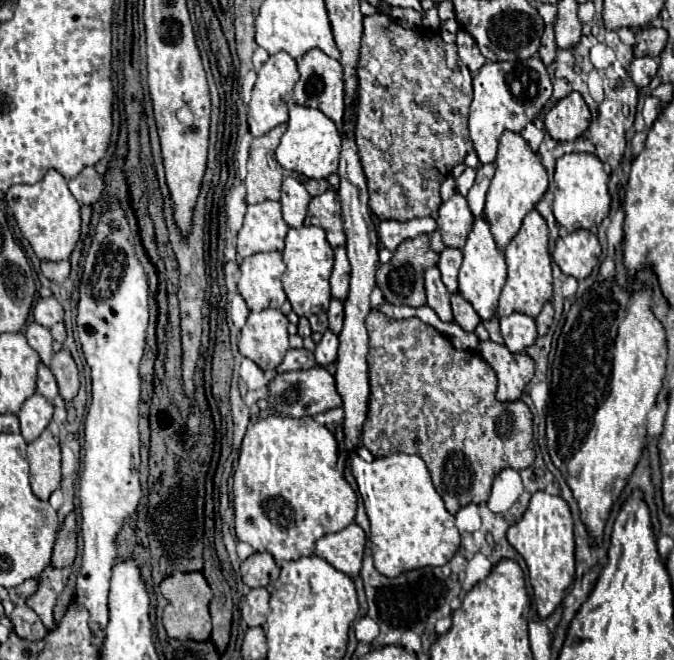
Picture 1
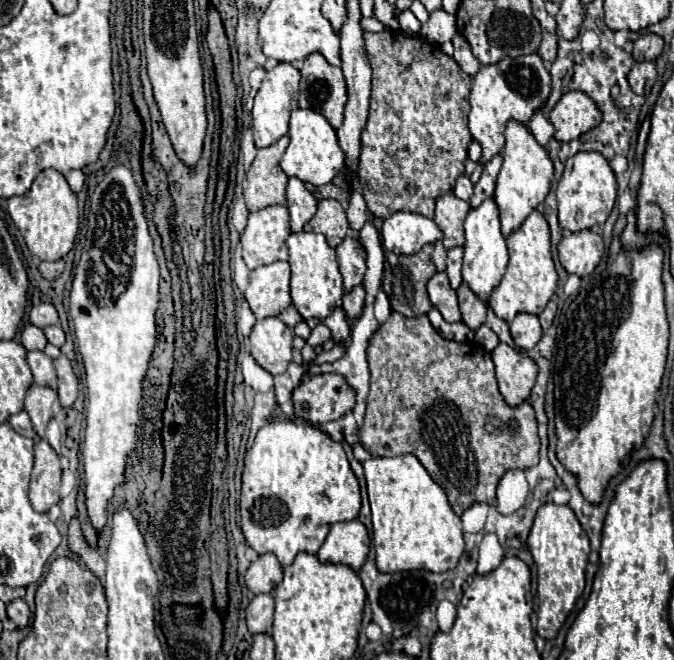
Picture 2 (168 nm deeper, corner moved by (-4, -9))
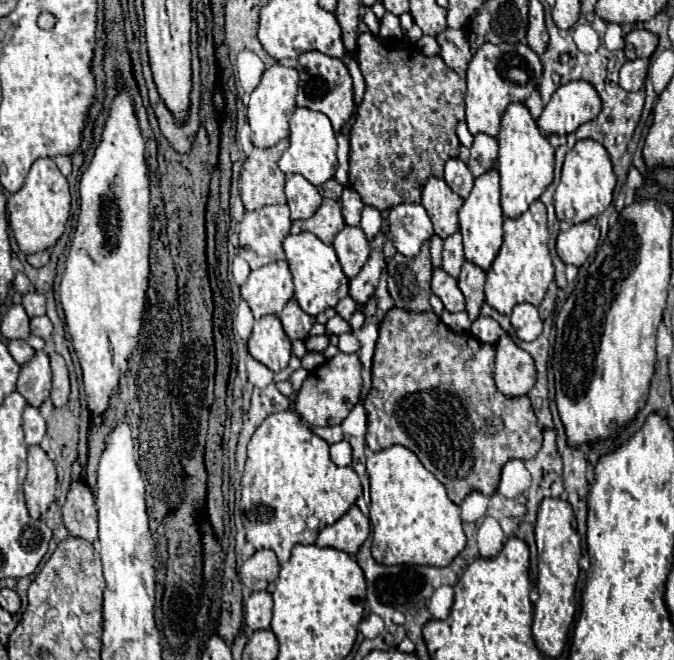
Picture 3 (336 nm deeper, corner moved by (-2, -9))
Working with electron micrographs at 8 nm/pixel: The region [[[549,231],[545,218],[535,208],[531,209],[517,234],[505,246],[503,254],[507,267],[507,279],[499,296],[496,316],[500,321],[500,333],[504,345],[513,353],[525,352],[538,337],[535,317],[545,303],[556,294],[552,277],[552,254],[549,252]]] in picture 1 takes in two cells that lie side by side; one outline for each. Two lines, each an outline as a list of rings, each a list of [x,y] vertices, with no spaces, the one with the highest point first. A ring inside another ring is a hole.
[[[535,208],[531,209],[517,234],[505,246],[503,254],[507,267],[507,279],[499,296],[496,316],[506,317],[518,311],[529,317],[537,317],[545,303],[556,294],[552,277],[552,254],[549,252],[549,231],[545,218]]]
[[[514,311],[511,315],[498,318],[504,345],[513,353],[525,352],[538,337],[535,318]]]

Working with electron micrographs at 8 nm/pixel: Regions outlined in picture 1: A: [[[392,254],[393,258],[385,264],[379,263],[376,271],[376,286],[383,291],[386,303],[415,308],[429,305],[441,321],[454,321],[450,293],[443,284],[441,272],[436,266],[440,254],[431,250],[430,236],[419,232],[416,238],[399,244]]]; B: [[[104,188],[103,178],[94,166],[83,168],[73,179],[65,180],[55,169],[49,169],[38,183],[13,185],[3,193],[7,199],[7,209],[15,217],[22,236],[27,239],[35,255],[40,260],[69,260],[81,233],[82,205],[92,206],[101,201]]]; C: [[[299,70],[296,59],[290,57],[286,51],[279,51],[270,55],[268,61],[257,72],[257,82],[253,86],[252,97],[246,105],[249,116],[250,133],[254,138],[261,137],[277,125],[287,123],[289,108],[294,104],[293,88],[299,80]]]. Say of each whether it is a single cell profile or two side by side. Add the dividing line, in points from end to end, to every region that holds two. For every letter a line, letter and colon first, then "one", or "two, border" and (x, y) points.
A: two, border (435, 266), (430, 266), (423, 273), (426, 304)
B: two, border (67, 180), (67, 186), (71, 194), (82, 204)
C: one

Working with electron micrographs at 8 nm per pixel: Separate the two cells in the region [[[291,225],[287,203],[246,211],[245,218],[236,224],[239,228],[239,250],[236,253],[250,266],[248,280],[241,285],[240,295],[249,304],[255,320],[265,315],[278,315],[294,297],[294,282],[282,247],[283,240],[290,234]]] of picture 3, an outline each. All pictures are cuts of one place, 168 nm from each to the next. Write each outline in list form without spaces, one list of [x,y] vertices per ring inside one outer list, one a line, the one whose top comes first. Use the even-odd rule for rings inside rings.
[[[287,203],[282,205],[263,206],[260,210],[246,211],[245,218],[236,224],[239,228],[239,250],[236,253],[248,262],[250,270],[261,268],[280,260],[286,261],[286,254],[282,242],[289,236],[292,221],[290,208]]]
[[[280,260],[250,270],[248,280],[240,287],[242,300],[249,304],[256,319],[278,315],[294,297],[294,282],[288,261]]]

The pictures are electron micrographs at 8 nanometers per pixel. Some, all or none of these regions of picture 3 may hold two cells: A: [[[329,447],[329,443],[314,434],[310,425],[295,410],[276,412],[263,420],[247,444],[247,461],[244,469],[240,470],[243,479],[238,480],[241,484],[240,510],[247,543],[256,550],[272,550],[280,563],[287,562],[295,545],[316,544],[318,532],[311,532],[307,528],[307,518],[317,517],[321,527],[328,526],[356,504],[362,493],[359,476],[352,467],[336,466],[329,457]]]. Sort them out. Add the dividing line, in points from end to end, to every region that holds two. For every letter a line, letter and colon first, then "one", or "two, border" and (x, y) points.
A: one

